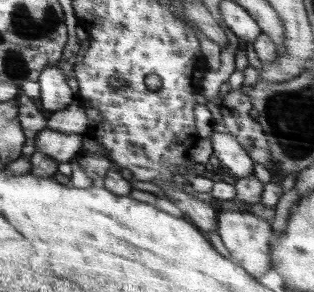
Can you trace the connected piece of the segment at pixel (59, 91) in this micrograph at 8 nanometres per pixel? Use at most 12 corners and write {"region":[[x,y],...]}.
{"region":[[56,65],[46,67],[38,82],[39,104],[52,113],[77,99]]}

